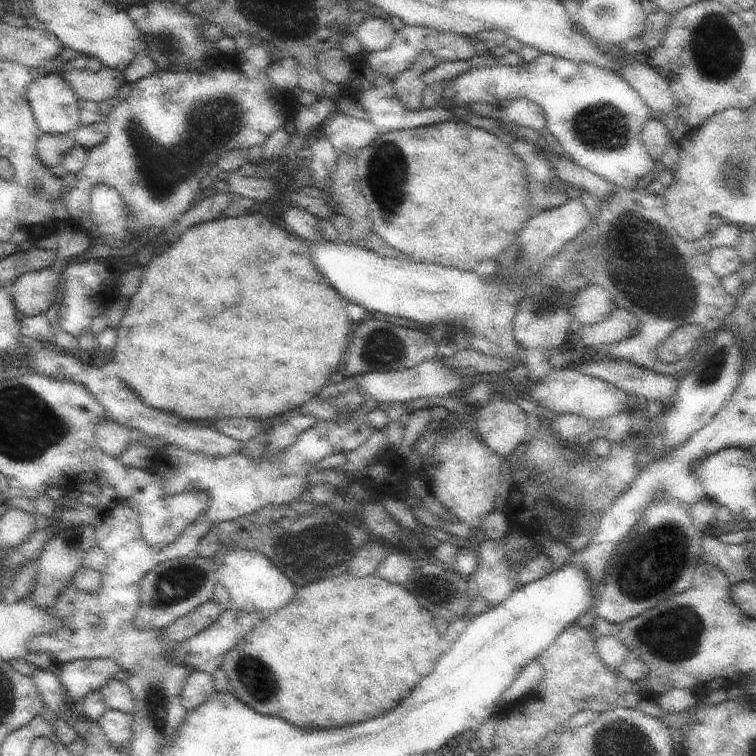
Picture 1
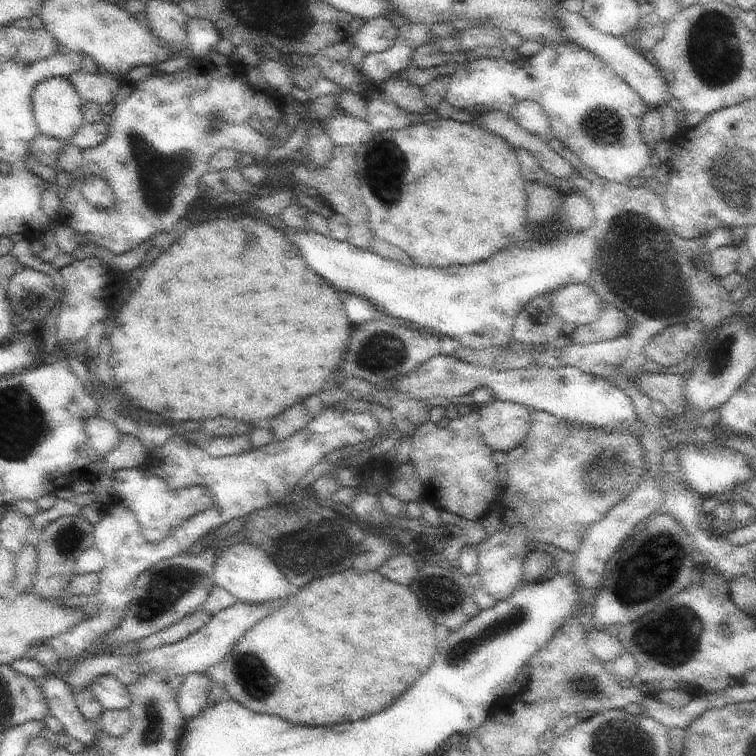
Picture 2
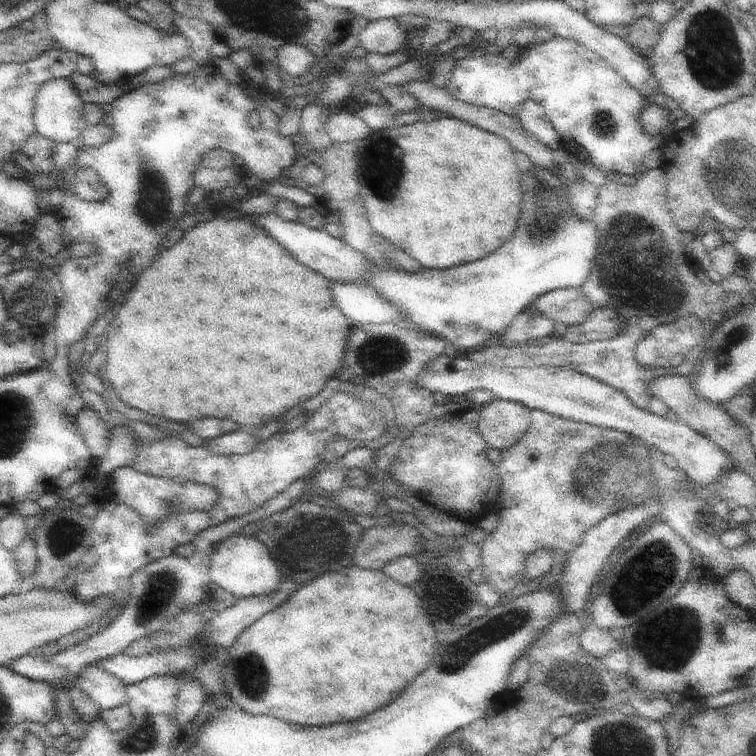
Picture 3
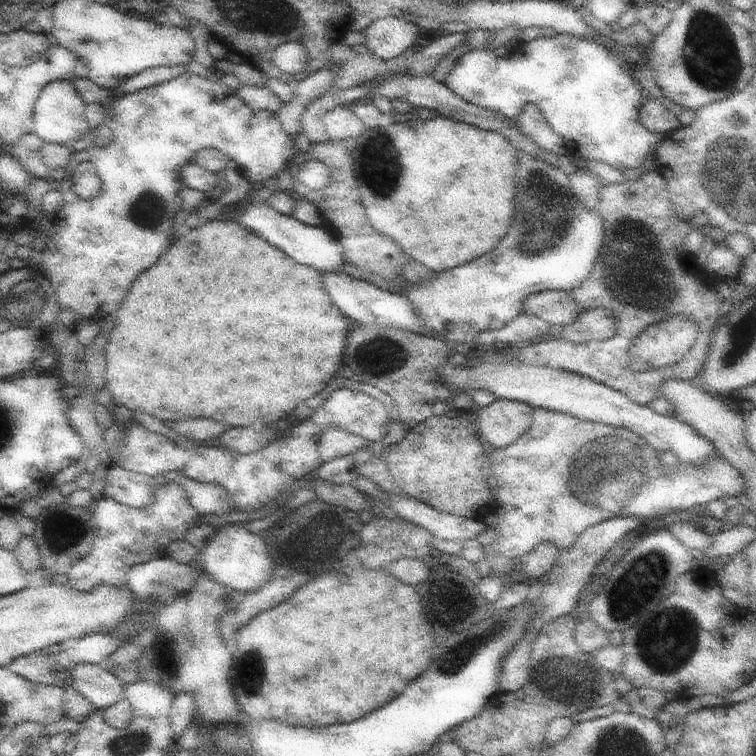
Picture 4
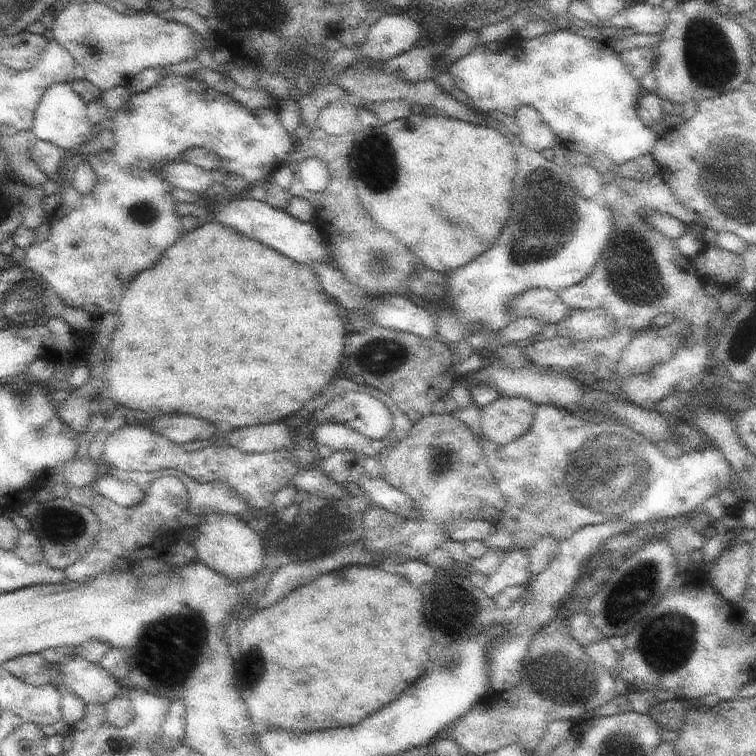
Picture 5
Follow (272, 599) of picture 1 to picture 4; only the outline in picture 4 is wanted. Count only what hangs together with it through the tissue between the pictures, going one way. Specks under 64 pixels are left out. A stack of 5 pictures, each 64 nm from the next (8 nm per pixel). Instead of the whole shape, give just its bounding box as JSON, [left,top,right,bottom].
[201,523,279,597]

